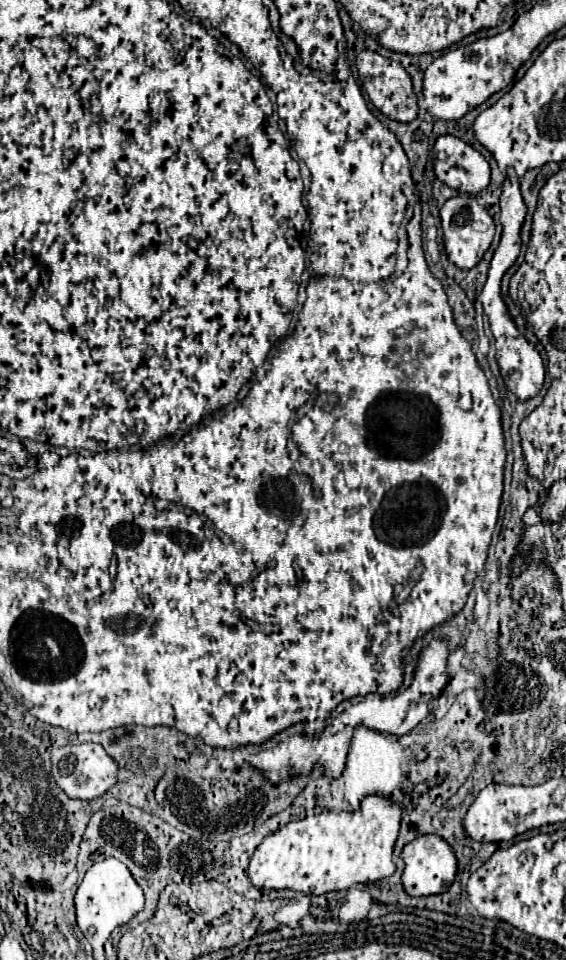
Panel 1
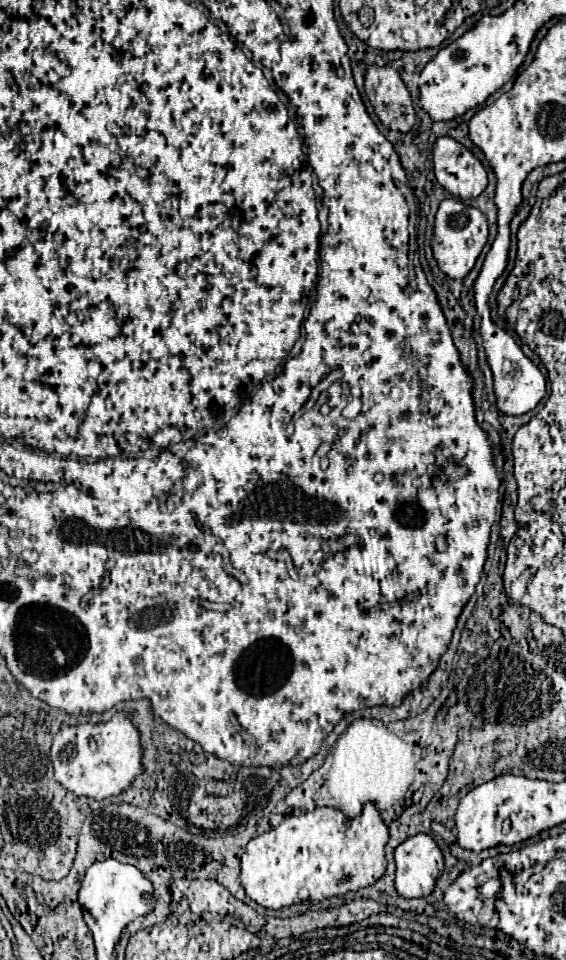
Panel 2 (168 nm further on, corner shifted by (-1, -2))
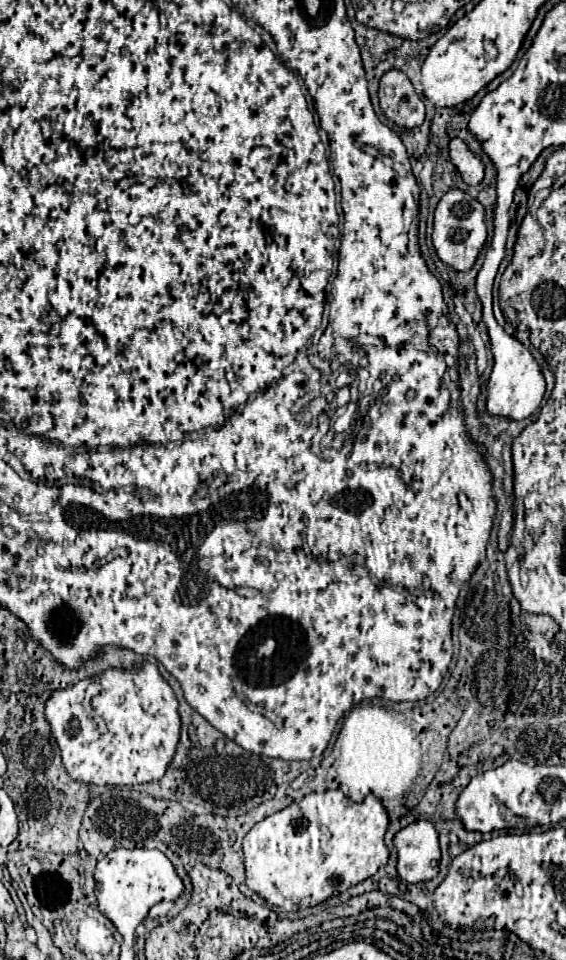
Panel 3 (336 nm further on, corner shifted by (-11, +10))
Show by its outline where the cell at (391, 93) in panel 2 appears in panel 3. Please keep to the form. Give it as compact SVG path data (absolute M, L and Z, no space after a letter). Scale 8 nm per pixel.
M389 70L381 78L379 106L387 120L401 128L415 128L425 120L425 104L401 70Z

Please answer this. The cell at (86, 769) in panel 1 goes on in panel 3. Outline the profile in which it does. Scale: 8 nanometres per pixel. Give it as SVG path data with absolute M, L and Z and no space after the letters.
M143 662L141 668L123 670L107 668L97 678L85 678L75 682L69 688L59 688L51 692L45 702L45 718L55 736L63 768L73 780L85 784L143 784L157 782L163 778L167 766L175 756L175 748L181 736L181 718L179 718L179 700L167 680L161 676L159 668L151 662Z

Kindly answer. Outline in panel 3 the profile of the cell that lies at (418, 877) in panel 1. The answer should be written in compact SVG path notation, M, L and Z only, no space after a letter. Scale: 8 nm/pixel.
M417 820L393 838L397 848L397 872L405 882L427 882L439 872L439 836L431 822Z

